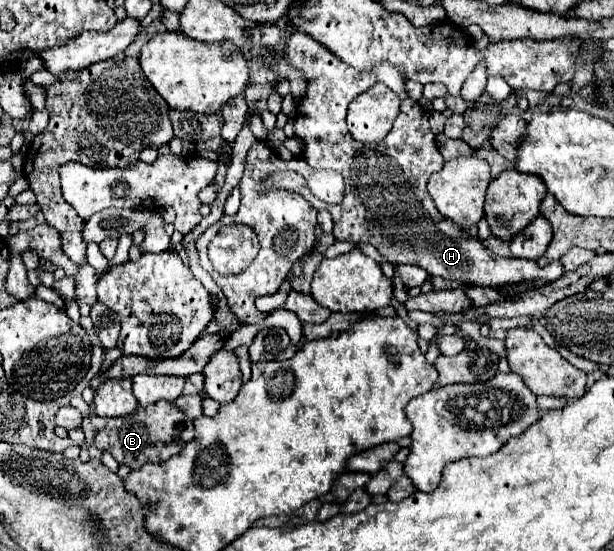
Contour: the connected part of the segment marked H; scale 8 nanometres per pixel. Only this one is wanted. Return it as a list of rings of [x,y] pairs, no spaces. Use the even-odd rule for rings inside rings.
[[[297,30],[287,38],[283,56],[293,68],[301,70],[307,80],[307,92],[299,100],[293,124],[295,138],[303,142],[303,160],[311,168],[337,170],[345,178],[345,200],[337,206],[319,206],[319,210],[327,208],[333,216],[335,240],[365,242],[375,246],[391,264],[413,264],[427,270],[431,276],[461,280],[473,286],[497,288],[539,278],[551,282],[563,276],[563,266],[559,262],[539,268],[531,260],[501,258],[493,254],[479,242],[479,238],[469,238],[465,230],[437,212],[427,192],[427,180],[433,172],[443,168],[445,160],[435,144],[427,112],[407,96],[405,80],[395,66],[383,62],[371,72],[357,72],[343,60],[335,58],[335,54],[323,44],[317,44],[311,36]],[[379,80],[401,98],[401,110],[383,140],[363,144],[349,134],[345,116],[349,102]]]

